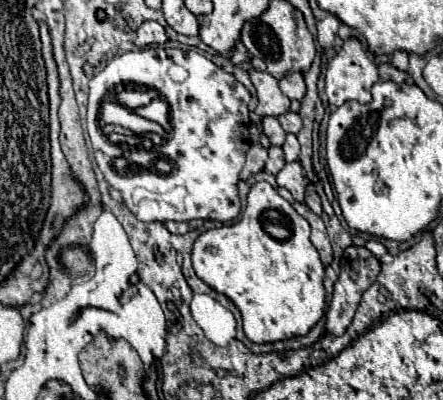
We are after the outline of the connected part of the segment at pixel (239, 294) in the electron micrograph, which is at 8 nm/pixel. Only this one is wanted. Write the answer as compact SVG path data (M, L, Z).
M255 182L247 196L245 212L229 226L203 232L193 244L193 268L201 280L225 294L241 310L243 330L251 342L277 342L305 336L323 316L325 266L309 240L309 224L297 210L267 182Z

